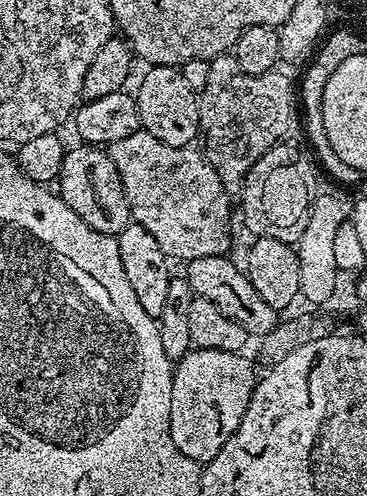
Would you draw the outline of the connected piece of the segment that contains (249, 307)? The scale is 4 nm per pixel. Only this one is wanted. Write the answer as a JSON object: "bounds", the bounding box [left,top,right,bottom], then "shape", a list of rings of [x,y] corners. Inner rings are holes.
{"bounds":[183,254,279,339],"shape":[[[224,254],[190,259],[186,262],[186,271],[183,271],[184,278],[191,285],[196,298],[211,301],[227,317],[242,325],[251,337],[260,339],[276,327],[279,322],[279,313],[273,306],[268,305],[267,301],[259,297],[248,275],[238,264],[235,266],[229,258],[230,256]]]}

